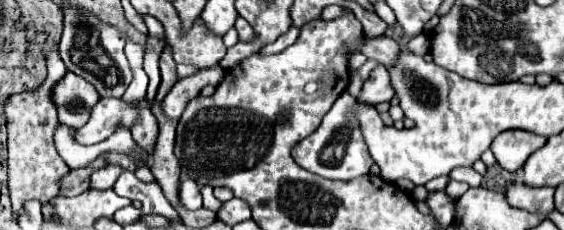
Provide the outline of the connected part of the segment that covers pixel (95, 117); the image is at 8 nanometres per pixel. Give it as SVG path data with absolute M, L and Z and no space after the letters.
M100 97L92 107L86 125L76 131L76 141L82 145L94 145L106 141L118 127L132 129L144 107L150 107L148 99L126 103L122 97Z

